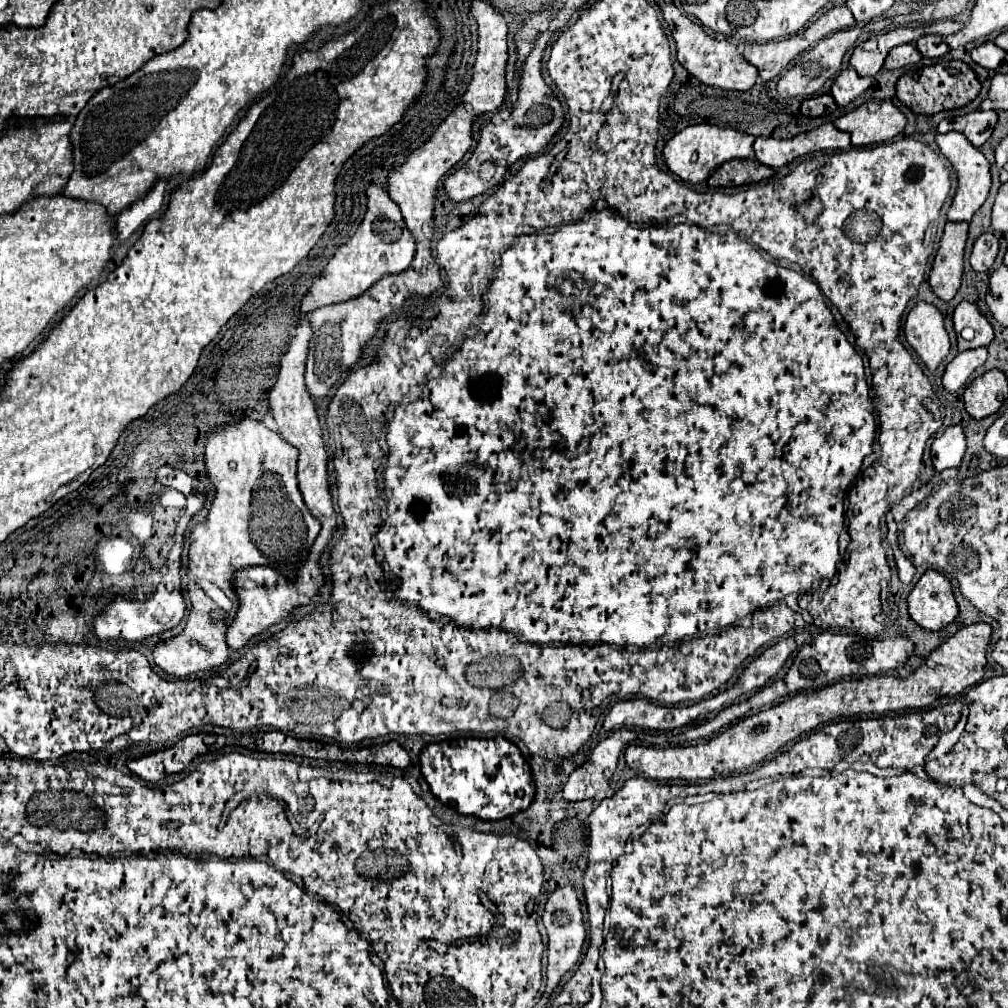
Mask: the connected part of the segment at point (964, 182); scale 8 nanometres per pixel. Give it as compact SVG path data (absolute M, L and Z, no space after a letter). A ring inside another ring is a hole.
M939 133L935 141L937 141L941 153L951 161L953 169L957 171L957 179L959 179L957 193L953 197L953 203L951 203L949 211L947 211L947 219L949 221L971 221L971 217L975 215L975 211L985 203L987 193L989 193L989 187L991 187L989 161L961 133Z

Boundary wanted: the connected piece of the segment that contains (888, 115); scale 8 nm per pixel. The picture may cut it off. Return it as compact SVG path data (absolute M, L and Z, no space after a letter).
M881 101L881 107L875 113L869 113L867 107L861 105L835 119L835 127L847 131L851 135L851 143L861 147L893 139L903 131L905 121L905 115L891 101Z

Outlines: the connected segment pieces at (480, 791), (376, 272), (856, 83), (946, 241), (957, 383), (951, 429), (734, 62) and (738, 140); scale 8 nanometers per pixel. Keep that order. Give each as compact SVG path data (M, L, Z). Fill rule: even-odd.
M501 735L489 739L457 737L429 743L421 751L421 773L431 793L461 815L479 819L503 819L527 809L535 795L531 771L517 745Z
M379 185L367 187L367 213L357 229L357 233L337 249L337 253L327 263L325 273L313 283L301 301L301 311L313 311L323 305L349 301L363 291L367 291L375 281L385 275L405 271L415 255L415 243L405 227L403 215L393 199Z
M853 67L843 69L839 73L839 77L833 81L831 85L831 95L837 101L837 105L847 105L851 103L855 97L859 97L865 89L869 89L873 85L873 77L859 77L857 71Z
M967 223L945 225L945 233L941 237L941 245L929 273L931 289L943 301L953 299L959 289L963 275L965 241L967 241Z
M977 347L977 349L969 349L959 353L945 369L943 375L943 387L949 393L955 393L959 387L963 387L969 379L969 375L981 367L987 361L987 347Z
M949 425L941 437L937 437L931 445L933 465L937 471L959 467L965 453L965 435L959 425Z
M663 5L663 15L665 21L671 29L671 35L675 37L677 45L677 61L701 83L719 87L719 89L735 89L735 91L747 91L755 85L757 79L757 69L741 55L741 51L725 41L725 39L713 39L709 37L701 25L693 23L689 17L685 17L675 5Z
M707 123L705 125L691 125L667 141L667 145L663 149L663 157L665 157L665 163L671 173L675 173L683 181L695 185L695 183L701 183L703 179L707 179L715 171L715 167L719 167L721 163L725 163L729 159L753 159L755 157L753 141L755 141L753 135L747 135L737 129L727 129L727 127L707 125ZM693 151L699 151L697 163L691 163Z

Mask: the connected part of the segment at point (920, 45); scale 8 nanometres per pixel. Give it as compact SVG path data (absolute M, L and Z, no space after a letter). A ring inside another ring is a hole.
M925 35L915 45L917 45L917 49L919 49L919 53L923 57L931 57L931 59L941 57L941 55L945 55L949 51L949 45L939 35Z

